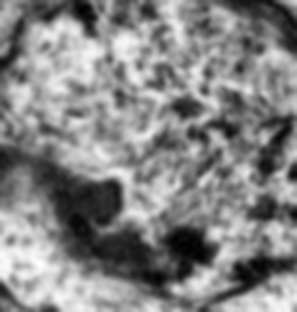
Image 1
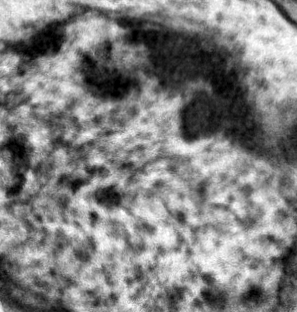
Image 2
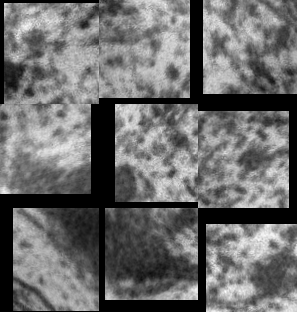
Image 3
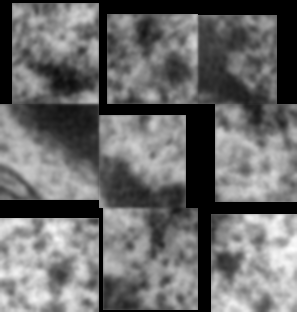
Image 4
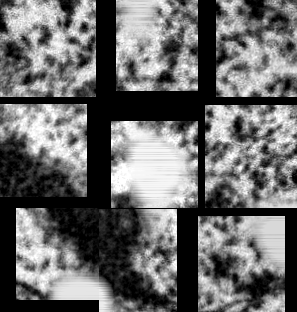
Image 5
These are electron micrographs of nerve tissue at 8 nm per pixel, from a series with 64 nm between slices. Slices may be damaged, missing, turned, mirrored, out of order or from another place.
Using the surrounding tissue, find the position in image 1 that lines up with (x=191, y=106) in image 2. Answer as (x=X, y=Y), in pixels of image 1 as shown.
(x=111, y=211)

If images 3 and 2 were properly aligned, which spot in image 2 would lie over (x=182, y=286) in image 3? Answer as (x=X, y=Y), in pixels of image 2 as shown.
(x=139, y=8)

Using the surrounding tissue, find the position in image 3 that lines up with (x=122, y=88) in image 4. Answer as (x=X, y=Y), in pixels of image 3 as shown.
(x=199, y=182)

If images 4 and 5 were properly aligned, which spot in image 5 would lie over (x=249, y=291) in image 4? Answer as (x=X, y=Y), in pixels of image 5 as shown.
(x=35, y=77)

